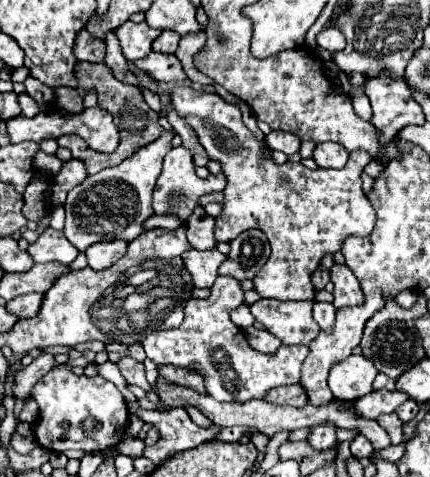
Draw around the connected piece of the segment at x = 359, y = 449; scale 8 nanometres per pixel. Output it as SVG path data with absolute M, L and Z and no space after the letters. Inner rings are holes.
M357 436L353 440L353 444L351 444L351 452L353 452L353 456L357 460L361 460L361 458L367 458L373 452L373 446L371 446L371 442L365 436Z

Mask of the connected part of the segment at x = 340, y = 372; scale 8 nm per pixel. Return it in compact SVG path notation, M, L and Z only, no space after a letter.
M347 356L333 364L329 372L329 388L339 400L357 400L371 392L371 384L377 376L371 360L363 356Z

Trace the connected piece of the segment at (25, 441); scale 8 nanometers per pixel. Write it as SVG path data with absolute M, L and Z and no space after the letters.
M15 432L11 438L10 445L19 454L29 454L37 446L37 440L35 438L25 438L25 436Z

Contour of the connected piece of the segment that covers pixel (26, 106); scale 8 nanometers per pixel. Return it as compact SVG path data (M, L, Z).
M21 92L19 94L19 104L21 104L23 116L35 116L37 112L41 112L41 106L27 92Z

